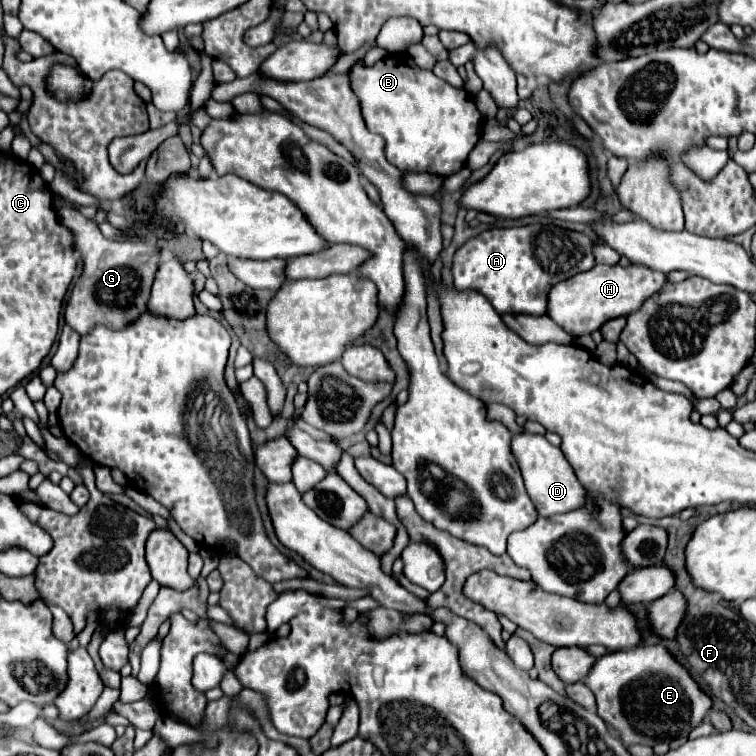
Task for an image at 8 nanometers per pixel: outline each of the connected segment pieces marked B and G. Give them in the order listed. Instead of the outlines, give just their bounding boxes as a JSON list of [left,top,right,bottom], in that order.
[[348,54,480,176],[58,202,160,336]]

